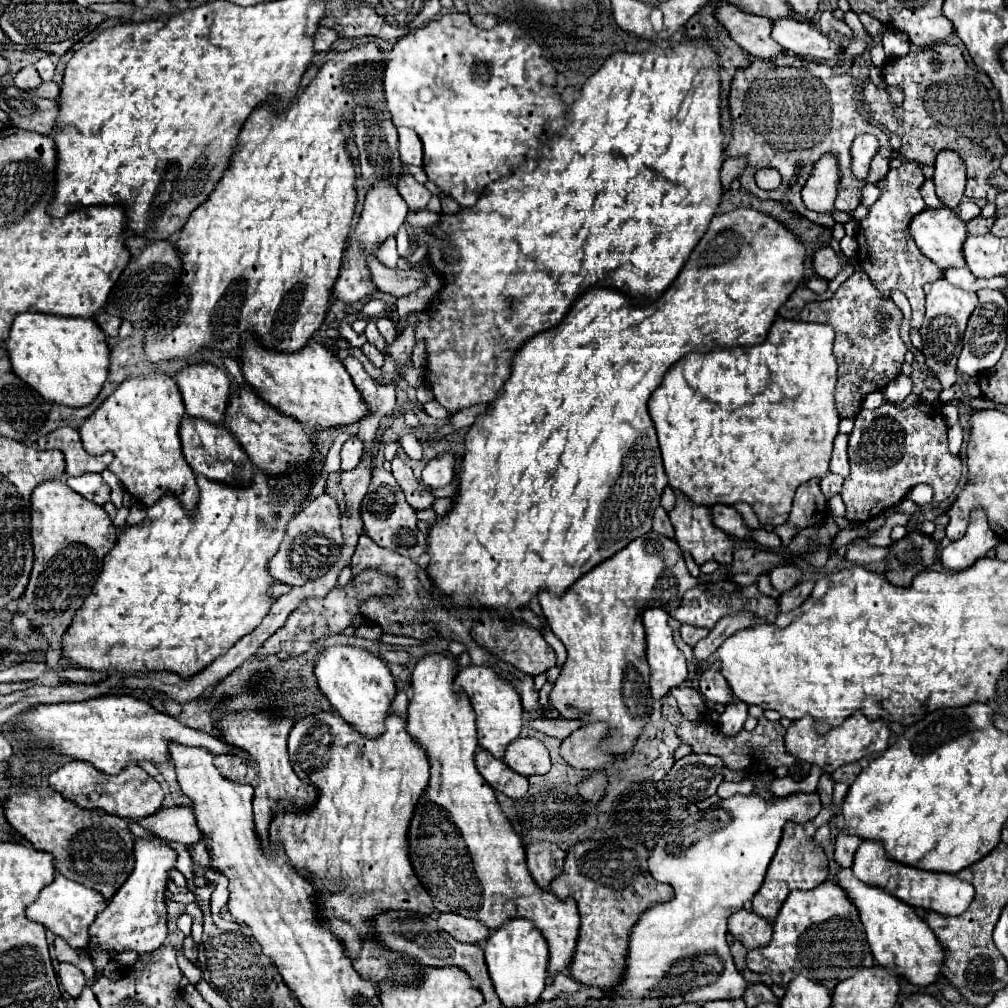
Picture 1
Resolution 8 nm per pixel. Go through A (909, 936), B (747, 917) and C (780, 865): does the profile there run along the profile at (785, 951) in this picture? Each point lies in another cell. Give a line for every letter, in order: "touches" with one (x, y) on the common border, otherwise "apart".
A: touches (859, 919)
B: touches (767, 942)
C: touches (792, 891)

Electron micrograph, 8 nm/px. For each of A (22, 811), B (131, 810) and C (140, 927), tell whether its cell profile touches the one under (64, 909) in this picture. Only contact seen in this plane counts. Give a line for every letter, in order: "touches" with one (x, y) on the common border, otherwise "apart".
A: touches (82, 884)
B: apart
C: touches (93, 922)

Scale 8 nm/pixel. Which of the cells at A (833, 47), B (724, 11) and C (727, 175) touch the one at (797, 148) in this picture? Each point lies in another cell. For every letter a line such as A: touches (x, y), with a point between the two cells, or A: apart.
A: touches (803, 57)
B: touches (768, 59)
C: touches (744, 158)

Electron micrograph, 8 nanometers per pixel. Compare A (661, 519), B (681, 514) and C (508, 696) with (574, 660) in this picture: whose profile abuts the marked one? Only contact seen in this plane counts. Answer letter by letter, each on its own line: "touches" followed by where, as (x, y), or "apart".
A: touches (662, 533)
B: touches (678, 545)
C: apart

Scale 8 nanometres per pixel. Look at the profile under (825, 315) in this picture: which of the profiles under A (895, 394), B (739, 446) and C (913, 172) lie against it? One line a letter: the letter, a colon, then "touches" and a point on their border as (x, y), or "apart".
A: touches (890, 381)
B: touches (834, 358)
C: touches (873, 284)

